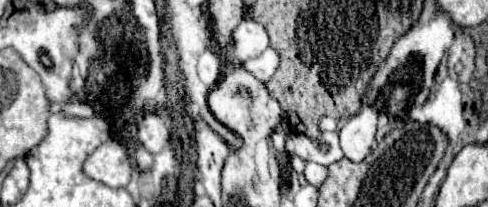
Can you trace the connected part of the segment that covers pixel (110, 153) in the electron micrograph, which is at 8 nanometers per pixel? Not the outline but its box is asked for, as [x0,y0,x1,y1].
[83,140,133,188]

